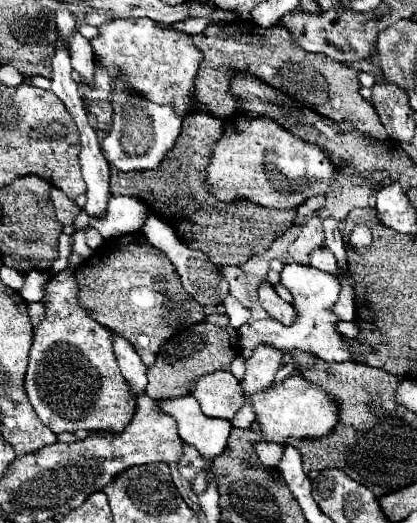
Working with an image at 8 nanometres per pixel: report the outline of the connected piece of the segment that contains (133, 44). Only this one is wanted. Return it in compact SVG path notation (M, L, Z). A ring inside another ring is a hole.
M113 19L99 27L99 35L95 39L91 39L91 43L79 31L73 31L69 37L65 37L65 47L71 55L71 65L81 75L81 79L85 79L85 81L93 79L93 83L79 81L79 93L85 101L87 111L95 117L93 127L97 131L107 131L113 123L111 101L113 101L113 81L117 79L117 75L125 75L127 87L137 91L137 95L141 95L141 97L145 95L147 101L159 103L159 105L171 105L179 117L185 117L185 115L191 115L193 111L197 111L195 99L193 99L193 91L195 91L193 81L197 75L199 63L203 59L203 53L193 45L191 35L187 35L185 31L179 31L175 27L161 27L151 19ZM93 53L95 53L95 61L99 63L99 69L95 69L95 65L93 65Z

